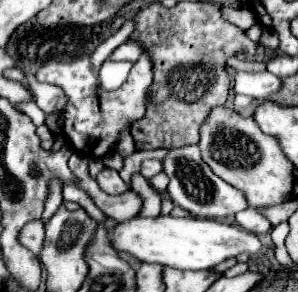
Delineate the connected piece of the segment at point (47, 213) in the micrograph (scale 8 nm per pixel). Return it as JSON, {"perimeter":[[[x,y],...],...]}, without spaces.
{"perimeter":[[[52,181],[48,195],[46,195],[46,205],[44,205],[44,213],[42,213],[42,221],[46,223],[48,217],[52,217],[52,213],[62,205],[62,183],[60,181]]]}

